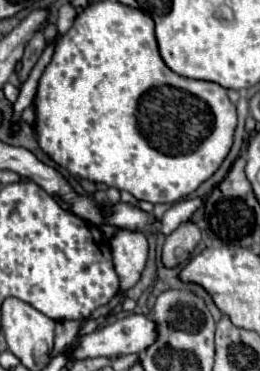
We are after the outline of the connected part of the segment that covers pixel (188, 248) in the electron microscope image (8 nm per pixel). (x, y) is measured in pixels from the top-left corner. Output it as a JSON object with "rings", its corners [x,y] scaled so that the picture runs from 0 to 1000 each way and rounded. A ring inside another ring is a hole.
{"rings":[[[704,601],[688,606],[642,644],[635,644],[635,660],[627,660],[627,687],[619,687],[619,704],[635,720],[665,725],[696,709],[712,709],[735,682],[750,677],[758,655],[773,650],[773,628],[758,617],[750,601]]]}

